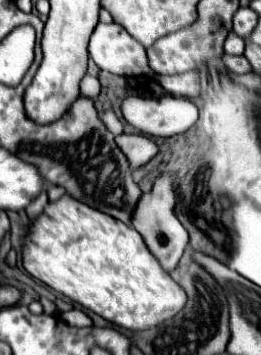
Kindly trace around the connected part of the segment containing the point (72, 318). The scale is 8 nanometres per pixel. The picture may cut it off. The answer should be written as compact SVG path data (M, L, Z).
M71 309L71 311L65 311L61 313L61 319L73 327L91 327L93 321L81 311L81 309Z

